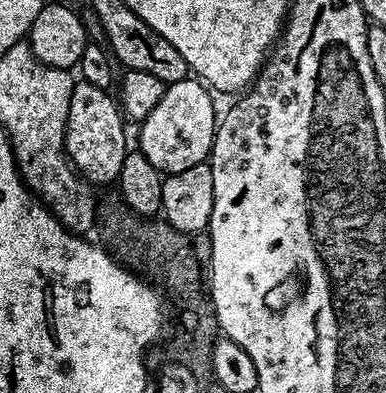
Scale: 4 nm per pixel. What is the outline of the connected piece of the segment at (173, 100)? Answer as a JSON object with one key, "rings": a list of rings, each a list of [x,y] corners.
{"rings":[[[201,80],[171,81],[164,95],[160,95],[160,103],[156,103],[152,115],[141,121],[137,148],[159,173],[188,171],[188,167],[201,165],[209,158],[216,128],[214,101],[210,96],[211,90]]]}

